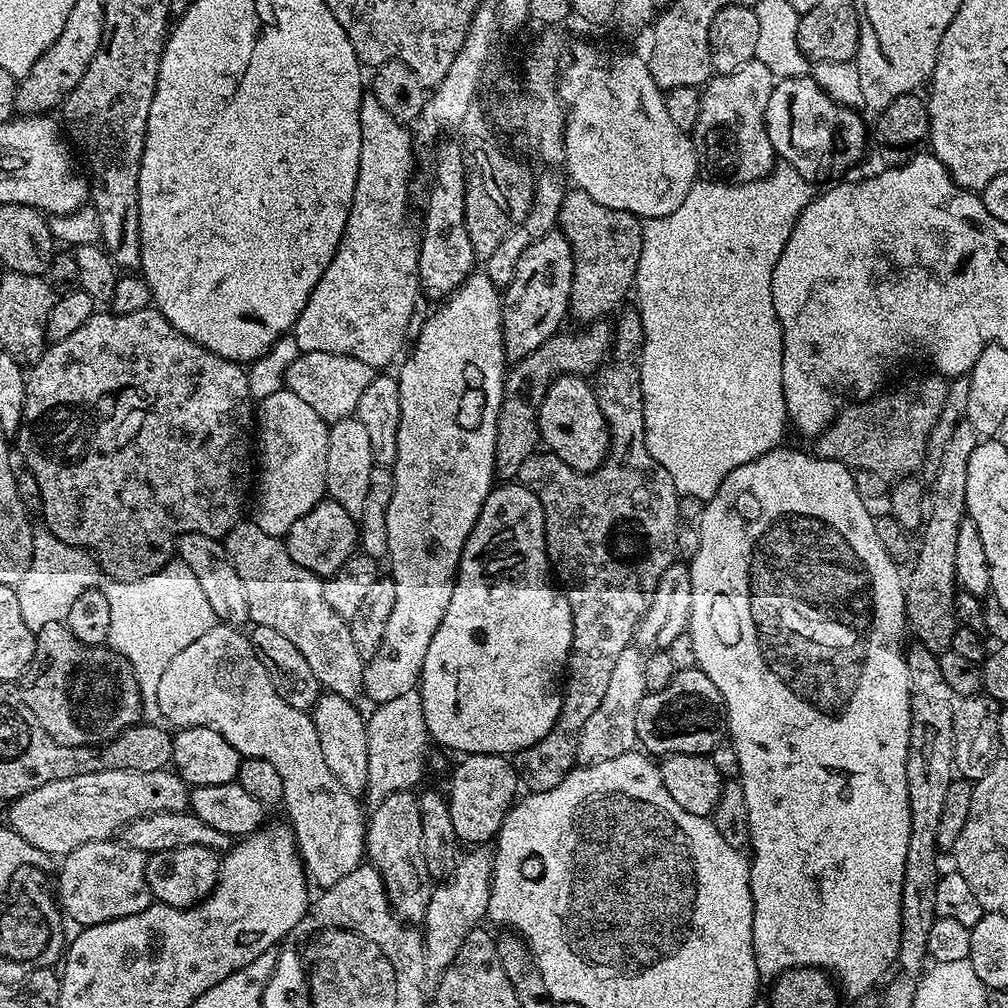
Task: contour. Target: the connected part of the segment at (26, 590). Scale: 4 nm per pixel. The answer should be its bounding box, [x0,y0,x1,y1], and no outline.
[15,527,106,630]

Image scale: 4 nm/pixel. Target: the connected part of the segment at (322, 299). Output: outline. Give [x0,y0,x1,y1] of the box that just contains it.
[294,94,422,370]

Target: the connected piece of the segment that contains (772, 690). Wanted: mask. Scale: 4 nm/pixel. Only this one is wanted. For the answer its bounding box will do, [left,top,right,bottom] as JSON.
[687,446,910,998]

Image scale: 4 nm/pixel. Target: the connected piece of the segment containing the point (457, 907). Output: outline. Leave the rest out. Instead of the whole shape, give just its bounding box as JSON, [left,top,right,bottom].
[422,847,493,981]

